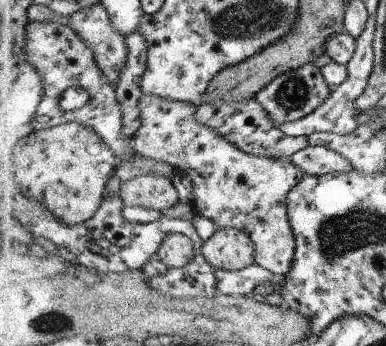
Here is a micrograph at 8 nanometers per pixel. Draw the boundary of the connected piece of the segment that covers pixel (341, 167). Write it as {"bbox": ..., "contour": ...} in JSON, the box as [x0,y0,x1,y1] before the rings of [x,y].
{"bbox":[287,146,352,177],"contour":[[[306,146],[287,158],[296,164],[303,176],[320,177],[328,173],[346,173],[352,166],[338,152],[324,146]]]}

